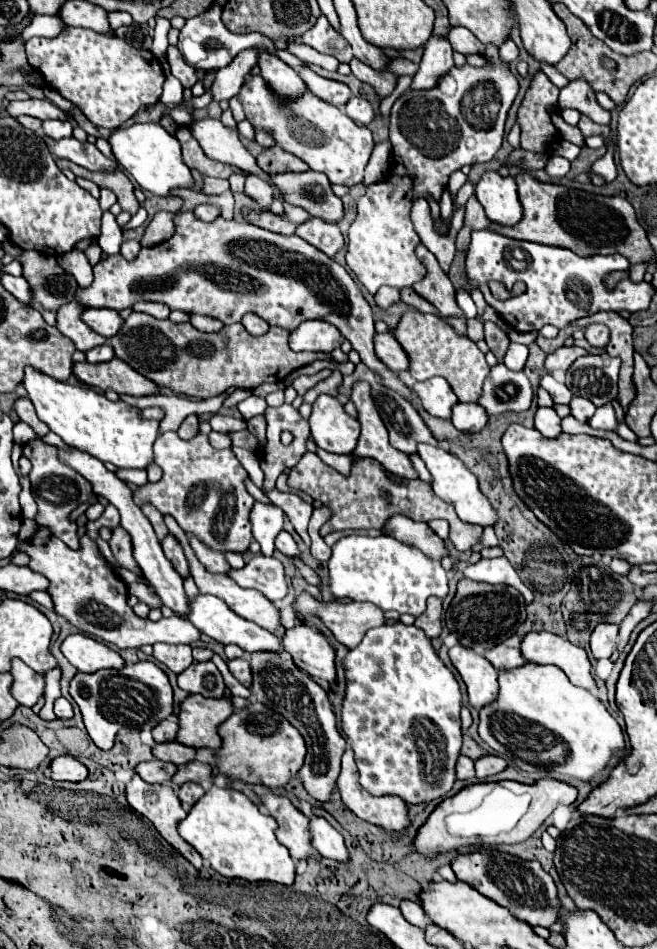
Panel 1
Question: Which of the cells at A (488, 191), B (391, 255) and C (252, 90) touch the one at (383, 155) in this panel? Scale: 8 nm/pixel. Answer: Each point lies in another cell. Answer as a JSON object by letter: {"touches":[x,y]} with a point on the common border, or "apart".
{"A":"apart","B":{"touches":[389,166]},"C":{"touches":[366,163]}}

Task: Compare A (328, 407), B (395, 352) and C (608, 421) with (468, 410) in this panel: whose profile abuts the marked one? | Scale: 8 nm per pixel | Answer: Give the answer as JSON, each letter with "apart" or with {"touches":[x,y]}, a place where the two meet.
{"A":"apart","B":"apart","C":"apart"}

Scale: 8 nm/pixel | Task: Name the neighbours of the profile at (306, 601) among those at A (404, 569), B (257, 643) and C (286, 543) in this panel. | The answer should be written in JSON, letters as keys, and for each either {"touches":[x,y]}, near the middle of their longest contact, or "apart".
{"A":{"touches":[369,603]},"B":"apart","C":"apart"}

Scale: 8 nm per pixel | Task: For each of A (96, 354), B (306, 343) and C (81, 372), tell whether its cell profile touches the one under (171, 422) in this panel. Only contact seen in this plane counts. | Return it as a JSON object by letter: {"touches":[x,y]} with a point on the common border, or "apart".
{"A":"apart","B":"apart","C":{"touches":[140,396]}}

